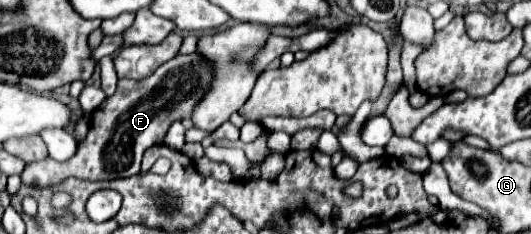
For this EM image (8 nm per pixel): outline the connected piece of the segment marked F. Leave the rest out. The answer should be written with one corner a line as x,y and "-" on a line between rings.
177,55
155,69
153,75
141,81
119,79
115,95
107,97
93,113
91,127
85,141
79,145
75,157
59,163
51,157
27,163
21,179
35,187
53,187
67,177
85,181
105,181
131,177
141,171
141,157
147,147
163,143
163,137
173,121
189,119
195,103
203,97
211,83
211,67
201,55

